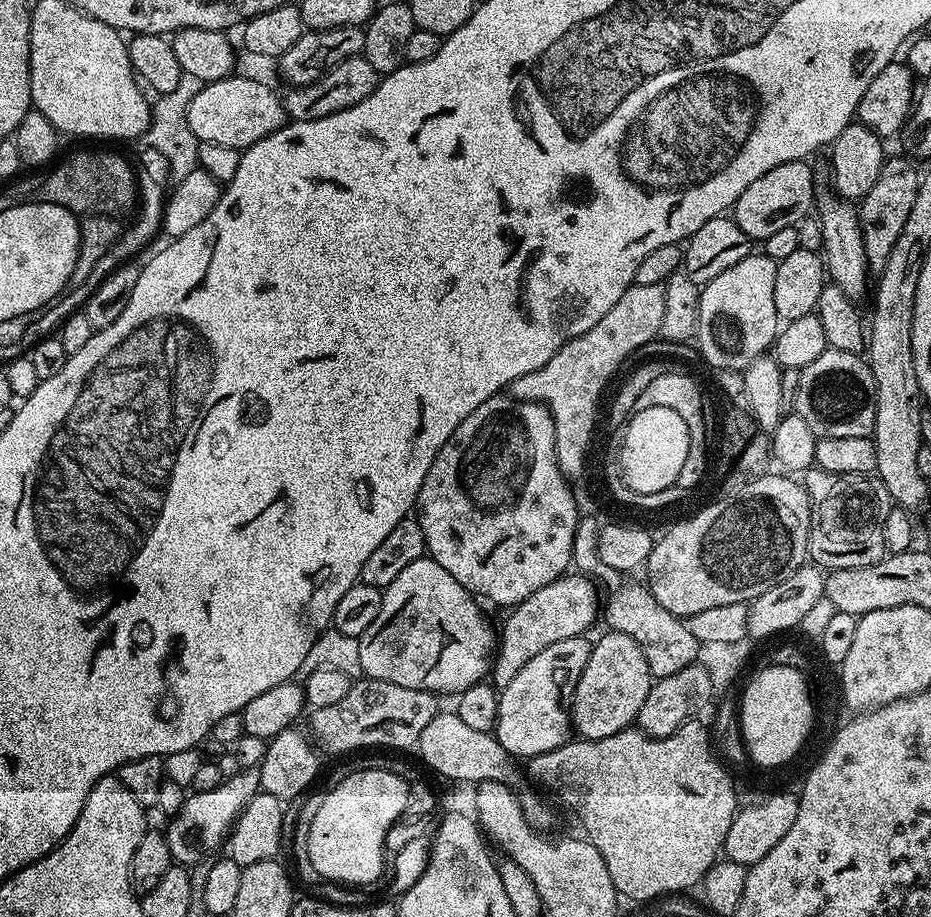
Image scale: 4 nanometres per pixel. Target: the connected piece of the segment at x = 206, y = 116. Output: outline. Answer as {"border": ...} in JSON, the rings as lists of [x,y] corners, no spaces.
{"border":[[[233,74],[225,80],[203,85],[188,107],[190,130],[201,144],[217,144],[243,150],[274,134],[286,123],[283,99],[268,84]]]}

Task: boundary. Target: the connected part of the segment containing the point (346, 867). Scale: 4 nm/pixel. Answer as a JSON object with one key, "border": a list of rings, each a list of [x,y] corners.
{"border":[[[364,768],[361,772],[352,772],[344,776],[325,796],[319,797],[318,814],[310,822],[310,862],[317,877],[337,880],[340,884],[372,884],[384,872],[386,857],[385,840],[387,832],[397,824],[406,813],[409,781],[403,780],[396,772],[388,768]]]}

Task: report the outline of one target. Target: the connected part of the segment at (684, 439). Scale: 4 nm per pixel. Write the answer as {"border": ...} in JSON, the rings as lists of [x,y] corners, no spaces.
{"border":[[[650,406],[640,414],[630,418],[632,428],[628,428],[628,444],[624,444],[624,452],[618,457],[619,475],[628,472],[630,491],[636,496],[656,496],[675,485],[678,474],[682,470],[682,462],[686,462],[688,453],[688,431],[686,422],[674,414],[674,410],[666,410],[666,406]]]}

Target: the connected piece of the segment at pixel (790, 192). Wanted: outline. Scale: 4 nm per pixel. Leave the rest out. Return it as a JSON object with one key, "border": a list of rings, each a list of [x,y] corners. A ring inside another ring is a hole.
{"border":[[[808,160],[782,162],[782,166],[774,166],[774,170],[766,170],[762,178],[750,182],[750,186],[742,190],[734,205],[734,219],[749,240],[766,241],[770,238],[770,234],[778,234],[778,230],[796,226],[801,219],[813,211],[818,191],[816,192],[816,180],[812,177],[810,165]]]}

